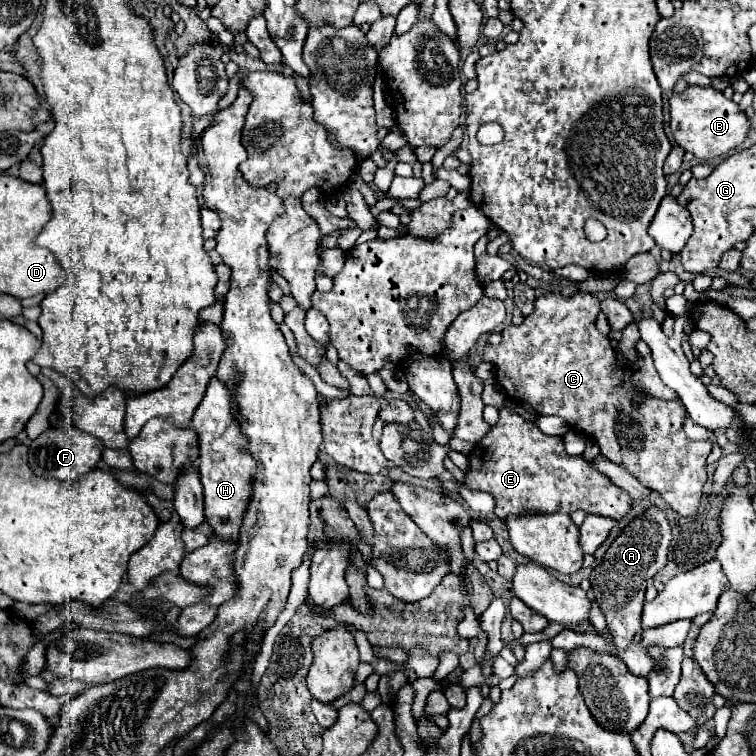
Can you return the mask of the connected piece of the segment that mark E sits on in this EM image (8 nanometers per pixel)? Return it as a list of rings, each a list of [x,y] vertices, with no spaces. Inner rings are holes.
[[[508,408],[500,410],[498,424],[474,446],[468,462],[470,470],[464,478],[464,486],[492,494],[496,500],[494,512],[500,520],[524,514],[572,514],[574,510],[620,520],[632,506],[628,492],[616,488],[582,456],[566,454],[562,438],[538,432],[534,422],[524,420]]]

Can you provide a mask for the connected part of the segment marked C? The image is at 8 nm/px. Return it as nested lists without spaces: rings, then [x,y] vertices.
[[[542,294],[540,298],[536,298],[534,302],[534,312],[530,316],[526,316],[526,320],[520,324],[520,326],[508,326],[504,332],[502,332],[502,344],[500,346],[486,346],[486,352],[484,352],[484,360],[490,360],[494,366],[496,366],[496,380],[498,384],[504,388],[508,400],[522,400],[522,402],[528,402],[540,416],[560,416],[564,418],[570,428],[574,430],[580,430],[584,432],[586,436],[592,436],[594,440],[598,440],[598,446],[600,446],[600,452],[612,460],[614,464],[622,464],[632,476],[636,476],[642,484],[646,484],[646,488],[650,490],[656,490],[664,500],[666,504],[670,504],[670,508],[674,512],[678,512],[680,516],[694,516],[700,508],[700,498],[702,498],[702,486],[706,482],[706,456],[710,454],[712,450],[712,440],[690,440],[686,434],[684,434],[684,420],[688,418],[688,412],[684,408],[684,404],[680,400],[658,400],[658,398],[646,398],[644,404],[640,404],[640,408],[632,408],[630,400],[632,396],[636,394],[632,384],[630,384],[630,368],[614,368],[614,360],[616,360],[616,354],[614,354],[614,348],[610,348],[610,340],[598,332],[596,328],[596,314],[600,312],[600,302],[598,298],[594,298],[592,294],[574,294],[570,298],[562,296],[562,294]]]

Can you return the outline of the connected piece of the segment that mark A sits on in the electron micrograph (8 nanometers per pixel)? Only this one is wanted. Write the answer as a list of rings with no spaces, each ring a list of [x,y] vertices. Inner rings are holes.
[[[648,502],[644,512],[620,532],[620,536],[606,550],[602,562],[590,572],[592,594],[606,616],[606,626],[612,632],[614,644],[618,648],[628,648],[632,644],[636,646],[640,642],[644,592],[650,578],[654,578],[654,574],[658,574],[666,566],[670,542],[672,528],[666,520],[666,514],[656,504]]]

